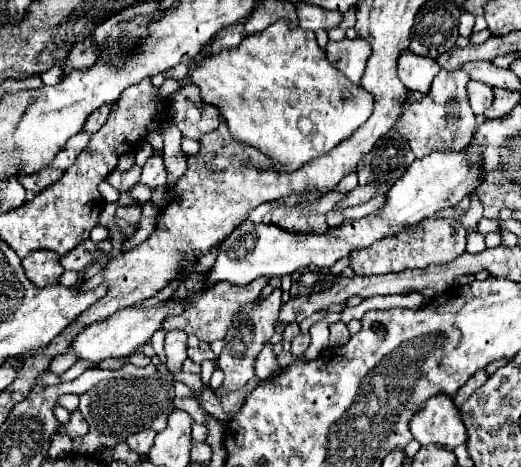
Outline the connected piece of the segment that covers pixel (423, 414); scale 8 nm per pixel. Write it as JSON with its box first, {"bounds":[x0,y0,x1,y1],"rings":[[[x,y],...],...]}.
{"bounds":[410,397,466,451],"rings":[[[432,397],[410,419],[410,431],[420,445],[442,445],[454,451],[460,443],[466,443],[466,427],[462,425],[460,411],[452,403],[452,397]]]}

